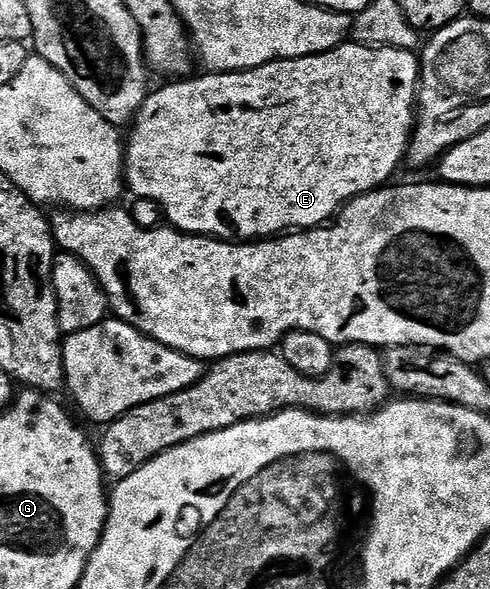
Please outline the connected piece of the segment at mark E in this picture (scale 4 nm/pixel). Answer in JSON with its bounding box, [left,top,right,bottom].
[124,42,421,242]

